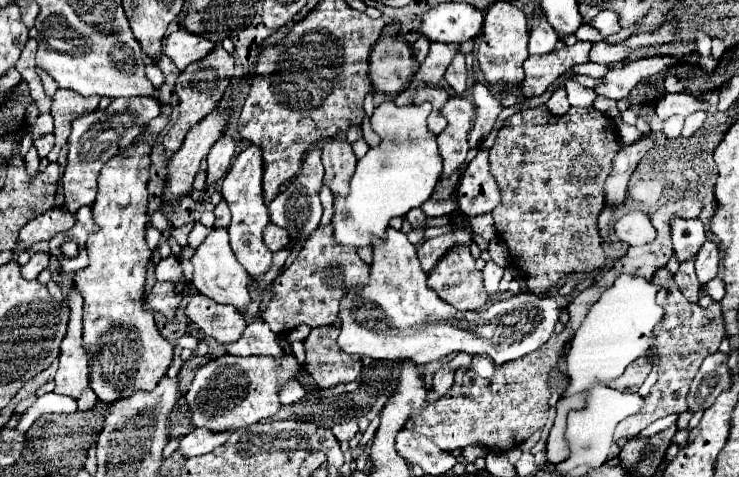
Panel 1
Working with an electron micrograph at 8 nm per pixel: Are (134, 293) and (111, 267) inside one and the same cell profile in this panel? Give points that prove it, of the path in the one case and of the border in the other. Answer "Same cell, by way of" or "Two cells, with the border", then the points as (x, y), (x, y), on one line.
Same cell, by way of (123, 280)

